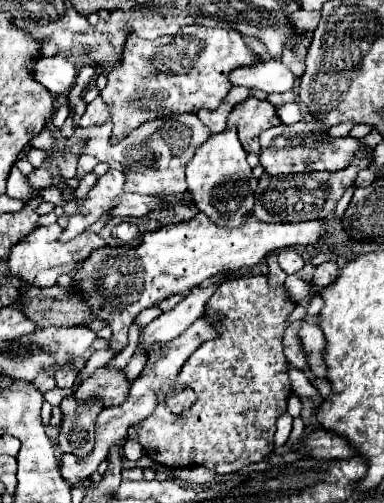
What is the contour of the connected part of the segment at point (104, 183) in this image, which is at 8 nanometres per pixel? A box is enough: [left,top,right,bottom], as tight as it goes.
[62,170,124,242]

